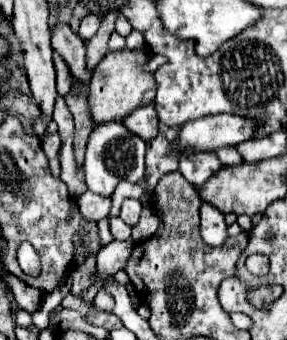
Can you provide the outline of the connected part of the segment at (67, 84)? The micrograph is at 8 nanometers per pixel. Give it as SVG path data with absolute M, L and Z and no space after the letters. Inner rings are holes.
M54 52L54 68L56 68L56 86L58 86L58 94L66 96L74 84L74 78L68 70L68 64L64 62L64 58L60 54Z

